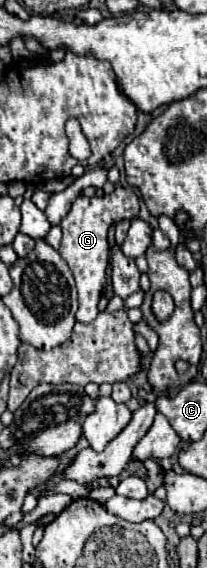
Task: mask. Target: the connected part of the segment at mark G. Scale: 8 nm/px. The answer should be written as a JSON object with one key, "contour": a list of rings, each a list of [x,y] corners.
{"contour":[[[114,188],[112,194],[106,196],[92,196],[82,198],[78,196],[70,208],[70,212],[62,218],[60,228],[64,232],[60,244],[60,256],[70,266],[76,288],[78,288],[78,302],[80,308],[76,312],[78,322],[92,322],[98,316],[98,302],[102,298],[102,290],[106,284],[106,270],[108,270],[108,232],[114,224],[122,220],[134,220],[140,212],[140,196],[132,188]]]}

